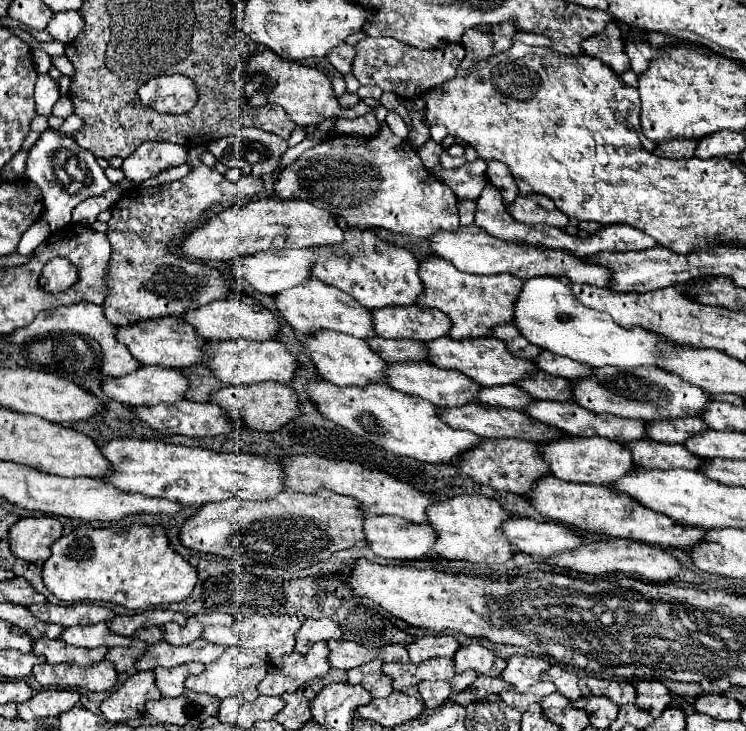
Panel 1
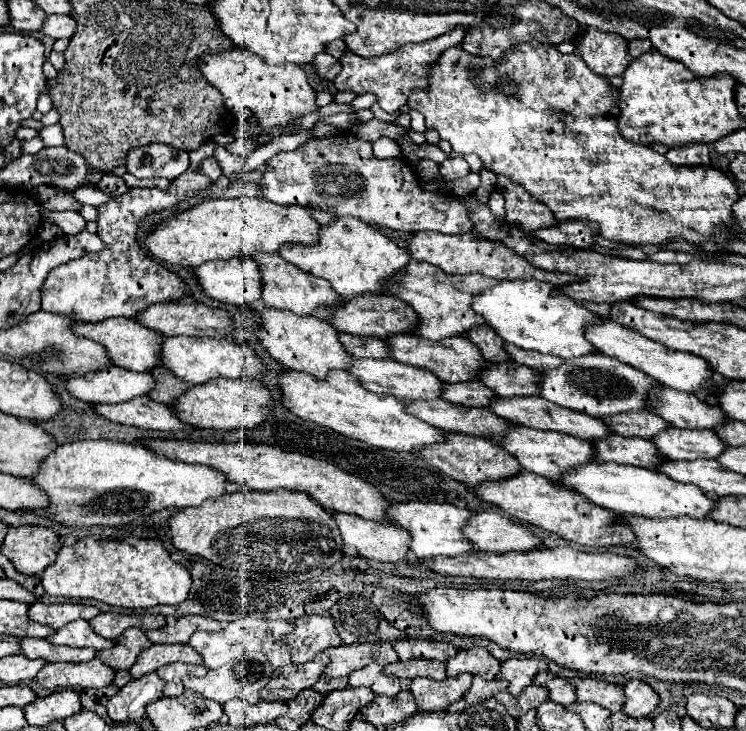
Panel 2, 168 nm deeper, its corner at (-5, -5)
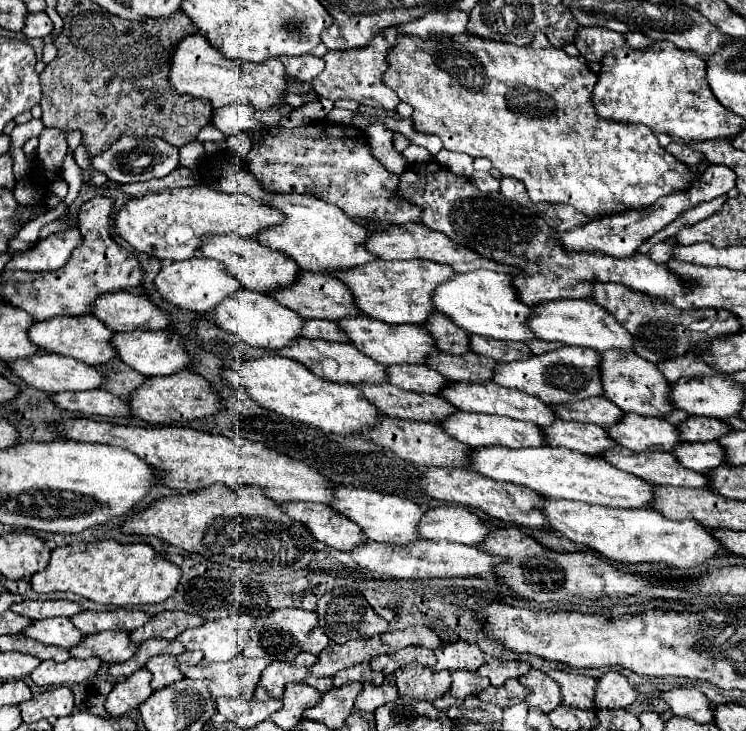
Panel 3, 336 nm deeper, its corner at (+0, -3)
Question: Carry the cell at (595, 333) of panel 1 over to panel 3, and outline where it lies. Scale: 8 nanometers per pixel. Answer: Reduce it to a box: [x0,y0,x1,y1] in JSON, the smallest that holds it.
[433,270,535,342]

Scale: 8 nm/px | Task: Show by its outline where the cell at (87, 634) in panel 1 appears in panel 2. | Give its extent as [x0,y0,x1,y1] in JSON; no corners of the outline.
[48,620,114,650]

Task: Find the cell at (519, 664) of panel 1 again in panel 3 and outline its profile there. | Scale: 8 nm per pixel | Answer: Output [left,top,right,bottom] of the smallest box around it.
[479,658,525,686]

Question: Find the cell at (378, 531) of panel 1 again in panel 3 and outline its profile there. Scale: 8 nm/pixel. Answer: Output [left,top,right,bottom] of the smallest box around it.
[281,502,367,552]

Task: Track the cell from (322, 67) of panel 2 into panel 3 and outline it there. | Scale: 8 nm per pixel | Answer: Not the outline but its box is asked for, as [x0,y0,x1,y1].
[281,54,325,82]

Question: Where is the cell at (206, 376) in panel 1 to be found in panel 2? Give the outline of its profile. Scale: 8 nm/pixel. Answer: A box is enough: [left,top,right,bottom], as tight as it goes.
[148,366,188,404]

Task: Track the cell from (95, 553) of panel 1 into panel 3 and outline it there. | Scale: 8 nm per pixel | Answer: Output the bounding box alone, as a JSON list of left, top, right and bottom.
[31,540,181,606]

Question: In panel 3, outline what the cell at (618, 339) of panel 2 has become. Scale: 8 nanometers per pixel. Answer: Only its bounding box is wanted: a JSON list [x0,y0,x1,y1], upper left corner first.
[533,300,635,352]

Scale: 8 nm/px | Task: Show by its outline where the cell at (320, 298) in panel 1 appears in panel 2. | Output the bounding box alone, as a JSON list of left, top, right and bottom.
[252,254,342,316]

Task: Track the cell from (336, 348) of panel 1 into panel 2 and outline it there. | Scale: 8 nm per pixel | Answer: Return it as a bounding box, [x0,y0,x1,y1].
[246,304,350,378]

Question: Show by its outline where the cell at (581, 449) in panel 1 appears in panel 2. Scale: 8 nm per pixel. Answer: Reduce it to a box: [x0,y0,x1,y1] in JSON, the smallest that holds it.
[498,426,594,480]

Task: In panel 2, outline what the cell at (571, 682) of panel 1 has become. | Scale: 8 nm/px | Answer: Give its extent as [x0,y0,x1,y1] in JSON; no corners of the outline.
[534,672,576,706]

